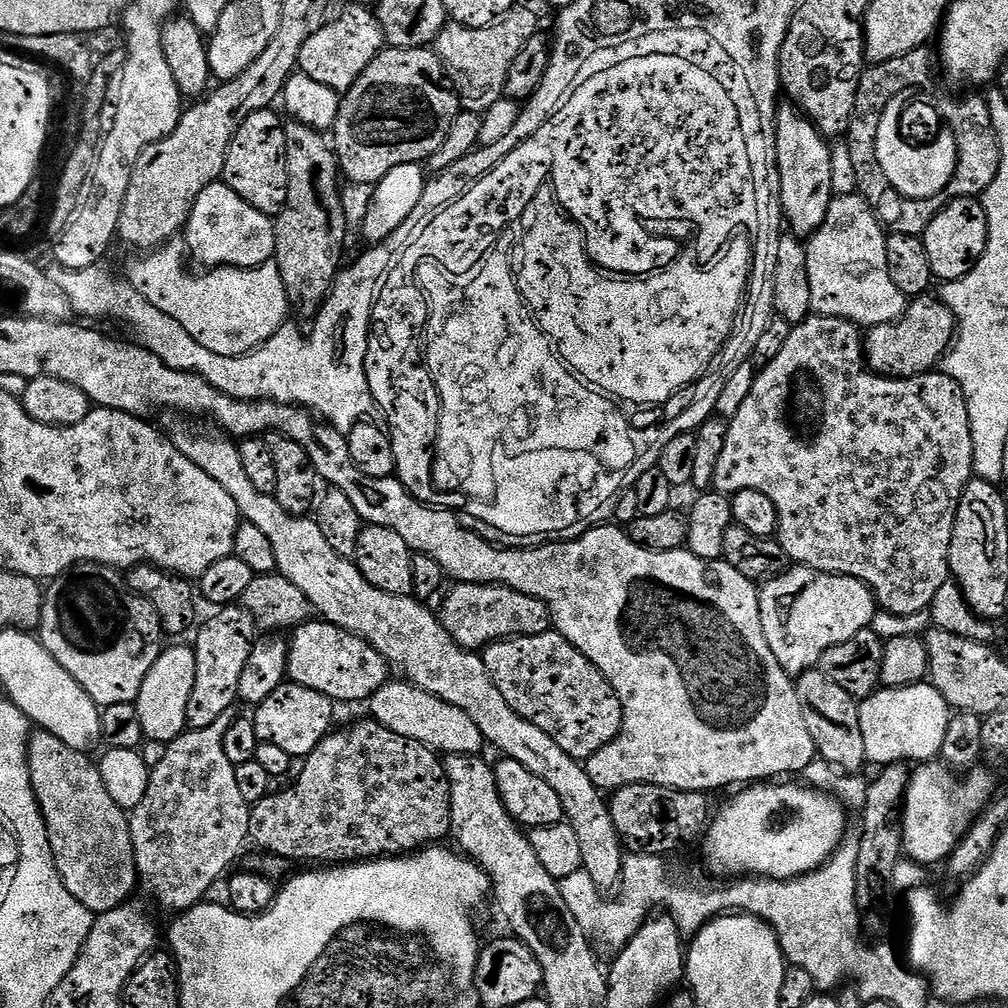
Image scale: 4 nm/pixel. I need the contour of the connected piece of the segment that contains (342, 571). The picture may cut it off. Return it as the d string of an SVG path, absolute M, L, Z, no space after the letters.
M172 418L166 427L166 435L172 444L194 466L206 470L238 506L243 519L254 522L262 534L266 534L270 546L274 546L276 571L281 576L290 578L306 598L310 598L313 609L330 624L337 624L355 636L361 636L383 660L387 660L393 669L396 668L407 683L417 684L422 690L466 710L478 726L489 745L500 751L507 759L522 762L530 774L538 774L542 782L548 783L553 790L558 790L562 798L564 818L578 834L578 846L582 849L582 871L590 874L601 892L612 894L619 889L624 875L624 857L626 849L620 843L620 835L610 818L608 800L601 789L590 782L587 767L581 761L570 758L546 730L538 730L534 722L526 722L502 698L502 690L494 686L490 674L484 665L483 655L462 647L454 642L446 626L440 621L435 611L428 609L425 601L415 596L386 594L378 586L370 586L366 578L357 570L355 563L347 556L339 556L326 542L322 530L318 530L315 519L308 516L291 516L282 506L278 506L275 496L261 494L250 483L246 470L242 467L242 454L237 441L224 433L221 428L204 422L201 428L195 428L188 418Z

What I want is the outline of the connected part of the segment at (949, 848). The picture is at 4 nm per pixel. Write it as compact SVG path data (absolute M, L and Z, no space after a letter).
M943 762L921 763L908 778L908 793L904 796L904 850L907 859L916 861L921 866L947 861L956 845L968 833L968 828L976 821L977 816L988 807L993 799L992 791L996 788L996 780L984 769L977 766L967 773L964 784L957 773Z

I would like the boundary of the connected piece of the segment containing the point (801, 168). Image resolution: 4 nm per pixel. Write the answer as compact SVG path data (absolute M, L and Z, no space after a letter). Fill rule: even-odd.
M784 102L776 109L776 169L780 175L778 205L791 235L811 238L826 222L832 201L829 141L810 123L808 117L791 103ZM788 219L788 222L787 222Z

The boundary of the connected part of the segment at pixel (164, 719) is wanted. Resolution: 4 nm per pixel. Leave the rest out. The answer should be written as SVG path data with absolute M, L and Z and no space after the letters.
M165 647L154 666L150 666L150 674L146 674L146 682L142 682L140 697L135 702L137 716L147 739L169 745L186 731L186 702L190 702L190 690L194 690L195 669L191 647Z

